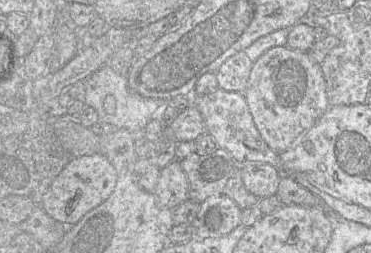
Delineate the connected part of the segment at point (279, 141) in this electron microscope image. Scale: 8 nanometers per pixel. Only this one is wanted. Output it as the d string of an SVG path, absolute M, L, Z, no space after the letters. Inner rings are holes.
M286 45L269 49L253 62L244 96L262 138L277 153L291 147L330 107L320 64L315 62L307 52L293 50Z

